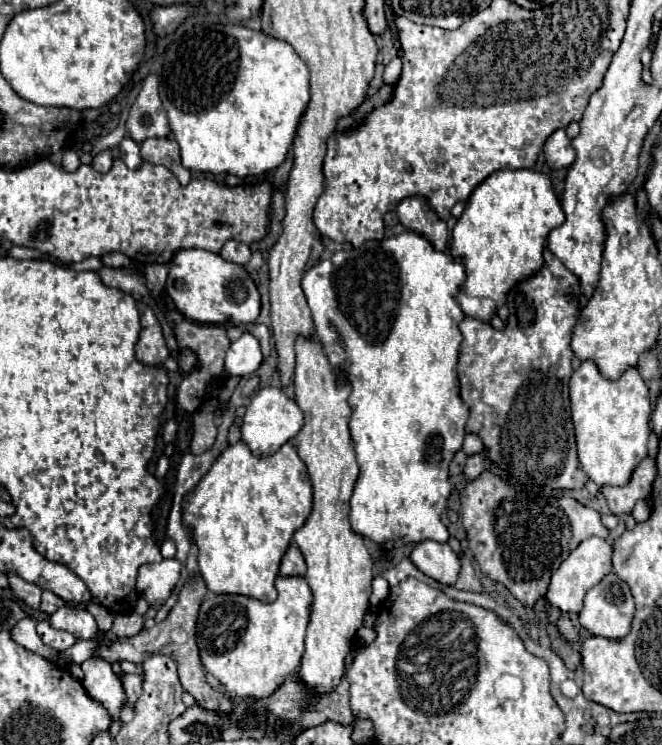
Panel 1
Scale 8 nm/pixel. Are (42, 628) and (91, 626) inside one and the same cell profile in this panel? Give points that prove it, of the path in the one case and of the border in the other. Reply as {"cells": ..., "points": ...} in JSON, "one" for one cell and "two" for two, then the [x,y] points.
{"cells":"two","points":[[48,621],[50,623],[50,626],[53,627],[53,629],[68,631],[80,640]]}

